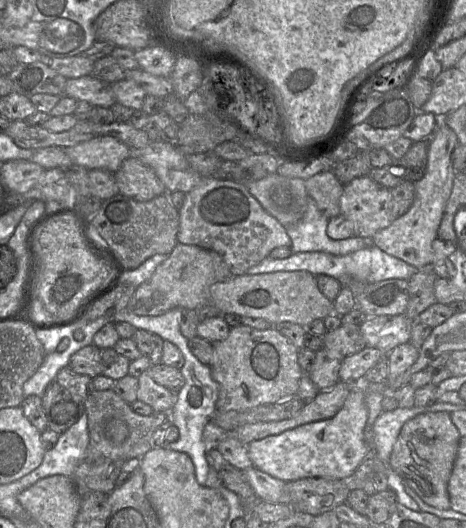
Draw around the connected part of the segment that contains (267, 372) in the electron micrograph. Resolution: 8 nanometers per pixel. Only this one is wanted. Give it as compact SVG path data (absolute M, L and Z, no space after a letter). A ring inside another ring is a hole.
M241 324L231 327L224 340L212 344L211 376L219 385L217 411L245 411L297 394L304 375L298 362L299 349L275 326L255 329Z

